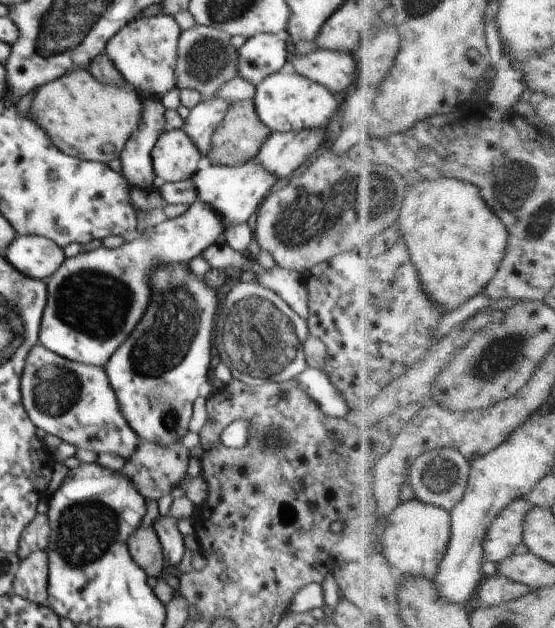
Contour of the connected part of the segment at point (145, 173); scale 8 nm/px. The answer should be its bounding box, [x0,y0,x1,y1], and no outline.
[118,96,166,191]

